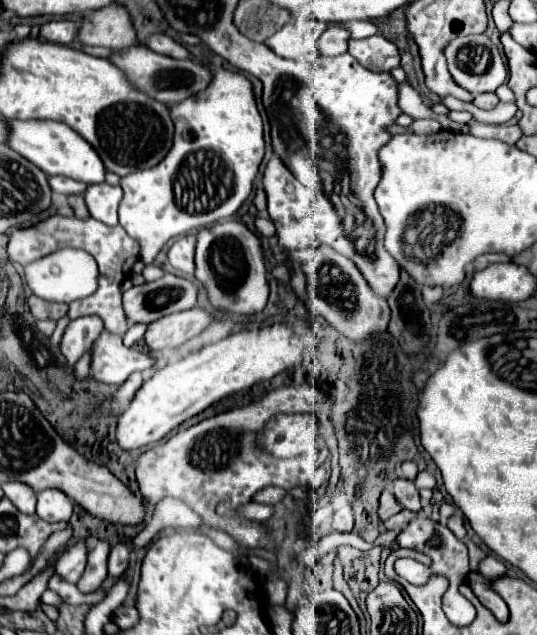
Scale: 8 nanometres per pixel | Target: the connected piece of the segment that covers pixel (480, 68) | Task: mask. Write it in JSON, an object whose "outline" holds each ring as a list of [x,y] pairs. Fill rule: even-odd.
{"outline":[[[466,35],[466,37],[456,37],[446,45],[446,51],[442,51],[448,63],[448,71],[452,79],[466,91],[478,95],[478,93],[488,93],[496,91],[502,83],[506,83],[506,65],[502,61],[502,55],[498,47],[490,41],[486,35]]]}

